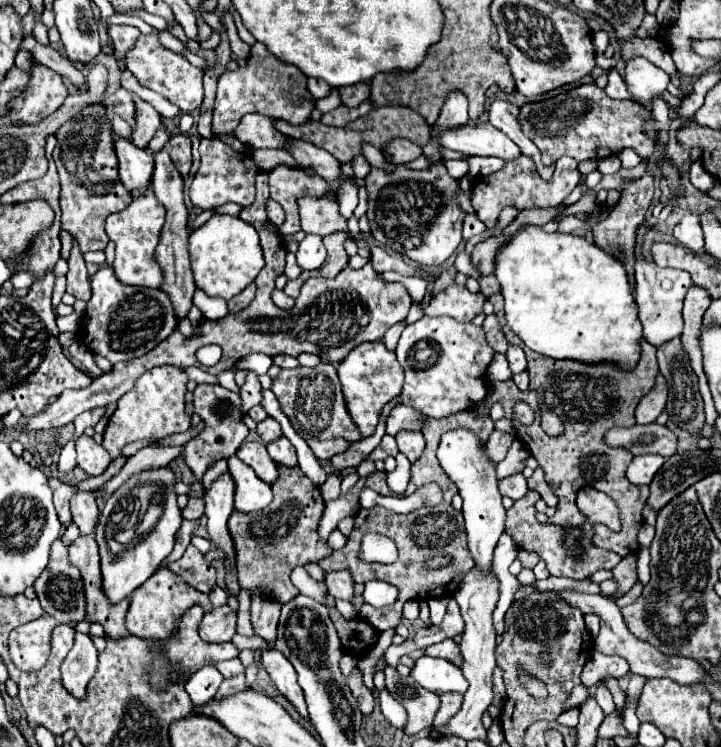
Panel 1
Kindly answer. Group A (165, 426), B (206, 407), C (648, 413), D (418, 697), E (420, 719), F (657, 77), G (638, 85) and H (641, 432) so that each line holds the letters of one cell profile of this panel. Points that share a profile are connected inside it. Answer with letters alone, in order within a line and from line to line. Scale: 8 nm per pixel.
A
B
C
D E
F G
H

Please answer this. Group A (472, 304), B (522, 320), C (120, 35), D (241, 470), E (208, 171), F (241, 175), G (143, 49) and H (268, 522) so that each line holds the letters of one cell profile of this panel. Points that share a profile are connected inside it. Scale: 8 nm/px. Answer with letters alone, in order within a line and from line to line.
A
B
C
D
E F
G
H

